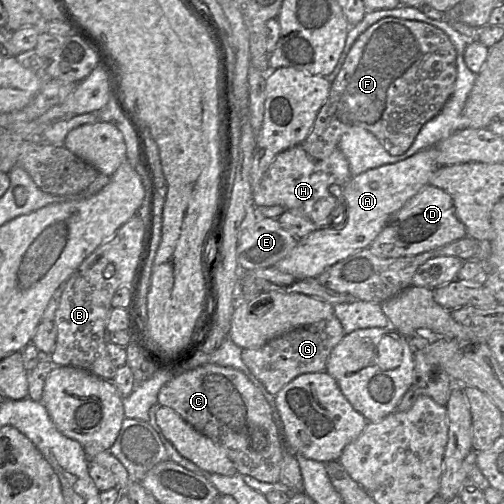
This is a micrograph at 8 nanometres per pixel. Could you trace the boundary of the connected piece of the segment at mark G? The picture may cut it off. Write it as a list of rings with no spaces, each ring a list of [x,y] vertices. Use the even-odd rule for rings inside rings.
[[[333,315],[285,332],[257,349],[242,349],[241,358],[266,389],[271,394],[276,395],[298,375],[326,370],[327,360],[332,349],[342,340],[344,335],[340,320]]]

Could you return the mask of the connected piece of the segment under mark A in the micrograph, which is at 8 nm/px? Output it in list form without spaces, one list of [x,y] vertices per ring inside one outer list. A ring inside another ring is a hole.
[[[436,146],[421,150],[414,155],[393,163],[369,169],[352,177],[343,187],[345,203],[338,208],[331,226],[315,230],[300,238],[295,248],[274,267],[298,278],[317,277],[327,268],[346,259],[357,251],[368,248],[388,223],[390,217],[405,203],[429,184],[432,173],[439,167]]]

